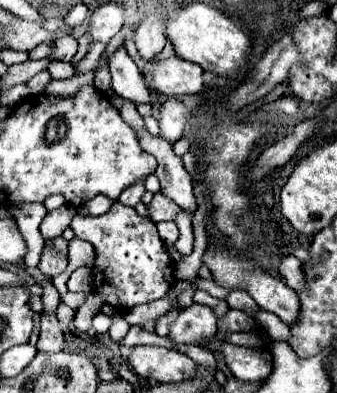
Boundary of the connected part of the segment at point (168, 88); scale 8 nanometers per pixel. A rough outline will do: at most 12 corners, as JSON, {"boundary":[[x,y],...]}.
{"boundary":[[180,57],[152,69],[162,95],[196,95],[202,91],[202,69]]}

